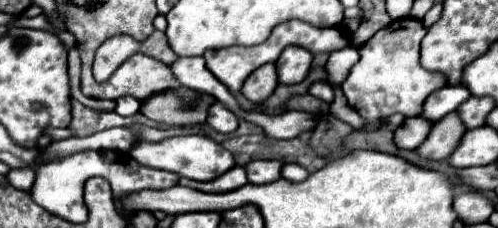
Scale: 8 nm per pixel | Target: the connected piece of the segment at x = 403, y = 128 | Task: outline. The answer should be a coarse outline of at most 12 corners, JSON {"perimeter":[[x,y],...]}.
{"perimeter":[[420,115],[396,129],[396,145],[418,149],[426,141],[432,121]]}

